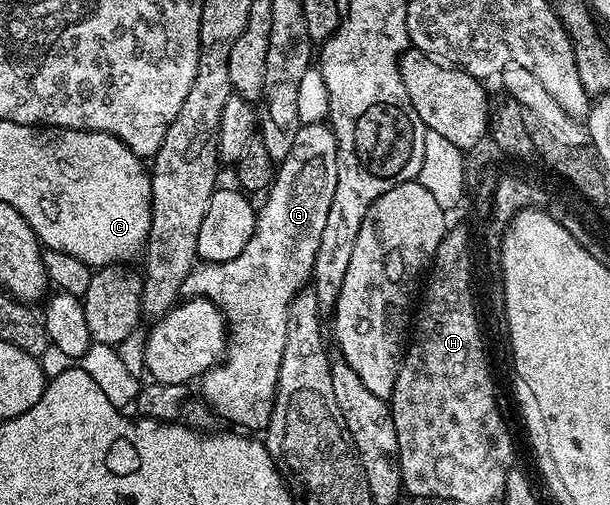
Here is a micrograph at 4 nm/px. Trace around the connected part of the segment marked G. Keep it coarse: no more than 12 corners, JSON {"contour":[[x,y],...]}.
{"contour":[[300,125],[241,256],[182,293],[229,320],[202,401],[266,431],[293,300],[337,192],[330,125]]}

